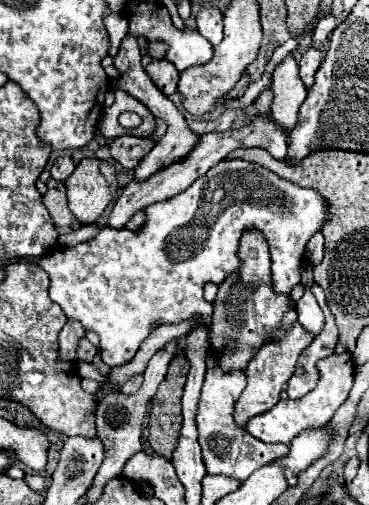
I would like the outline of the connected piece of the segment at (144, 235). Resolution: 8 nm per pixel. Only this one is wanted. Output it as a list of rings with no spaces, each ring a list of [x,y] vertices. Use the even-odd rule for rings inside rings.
[[[232,159],[220,161],[206,175],[198,177],[186,191],[174,195],[172,199],[148,205],[144,213],[146,221],[140,231],[104,225],[94,239],[76,247],[56,247],[38,261],[38,267],[50,277],[50,299],[62,307],[68,319],[82,323],[86,331],[94,331],[100,337],[102,361],[108,367],[128,363],[156,325],[180,323],[196,313],[210,317],[212,305],[204,301],[202,285],[206,281],[218,285],[224,277],[238,269],[240,263],[236,249],[242,231],[248,227],[256,227],[266,235],[272,257],[274,287],[280,293],[290,293],[292,287],[300,283],[298,267],[304,263],[306,243],[316,231],[322,229],[328,207],[324,197],[316,191],[296,187],[262,165]]]

